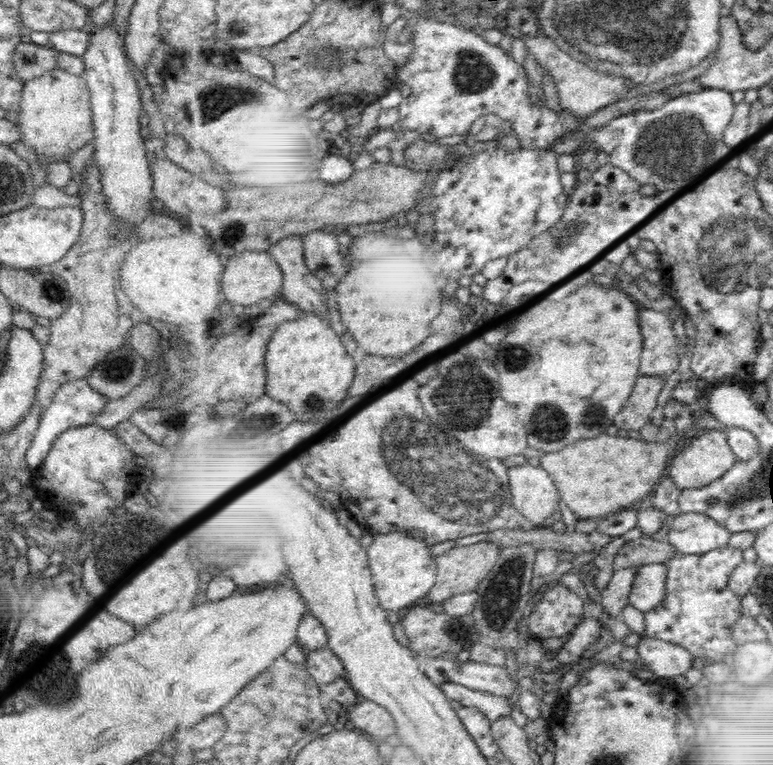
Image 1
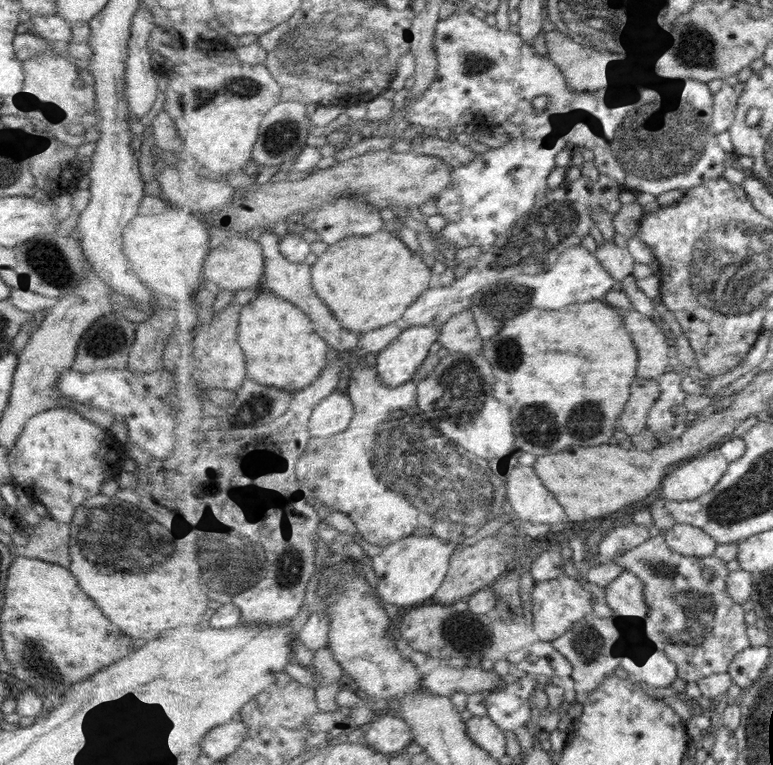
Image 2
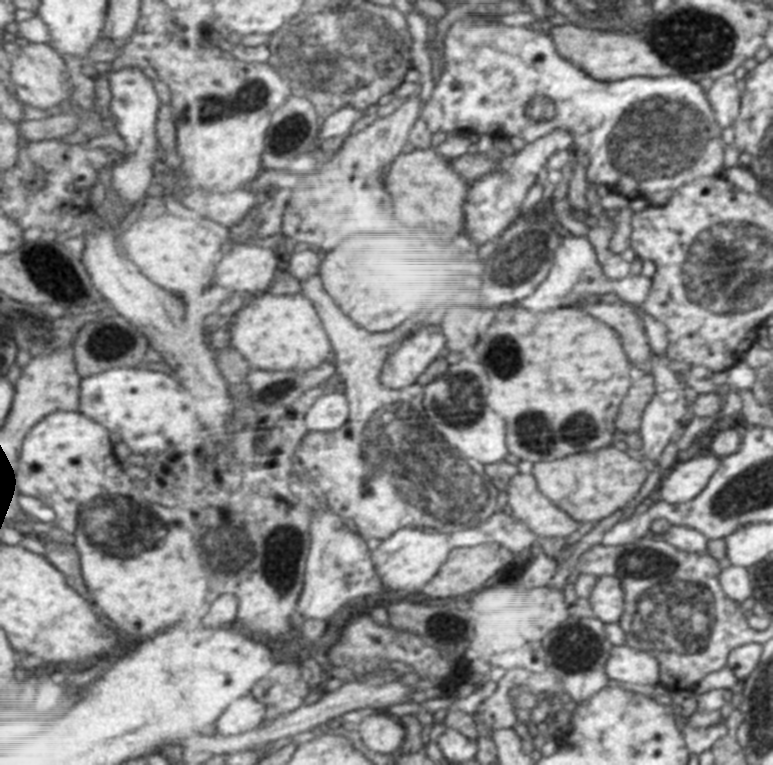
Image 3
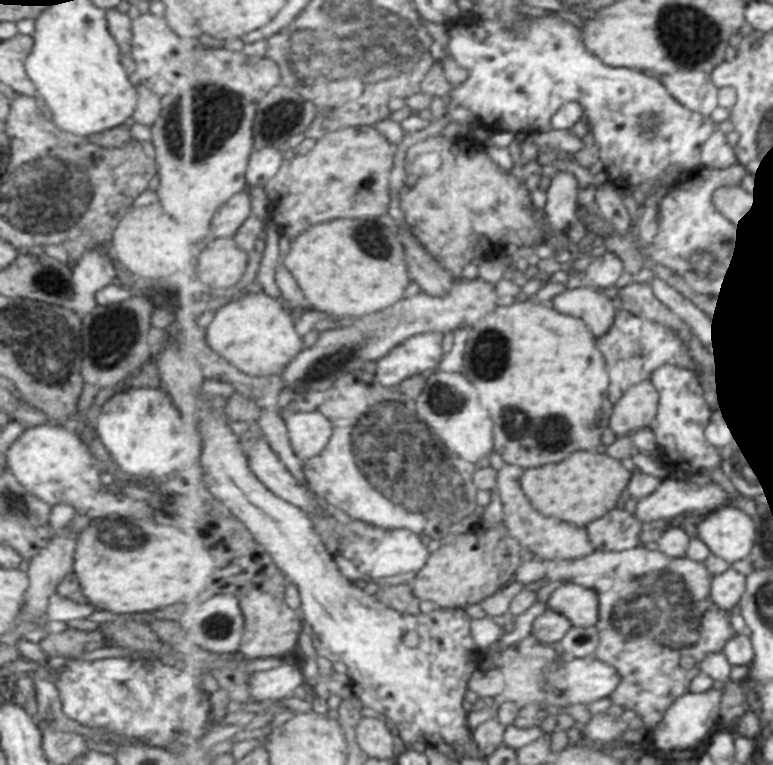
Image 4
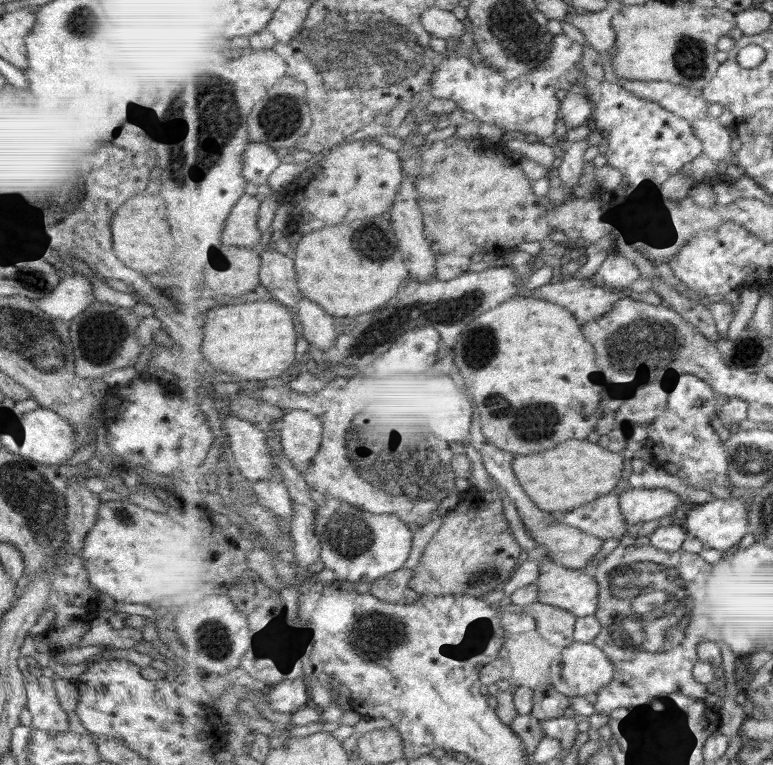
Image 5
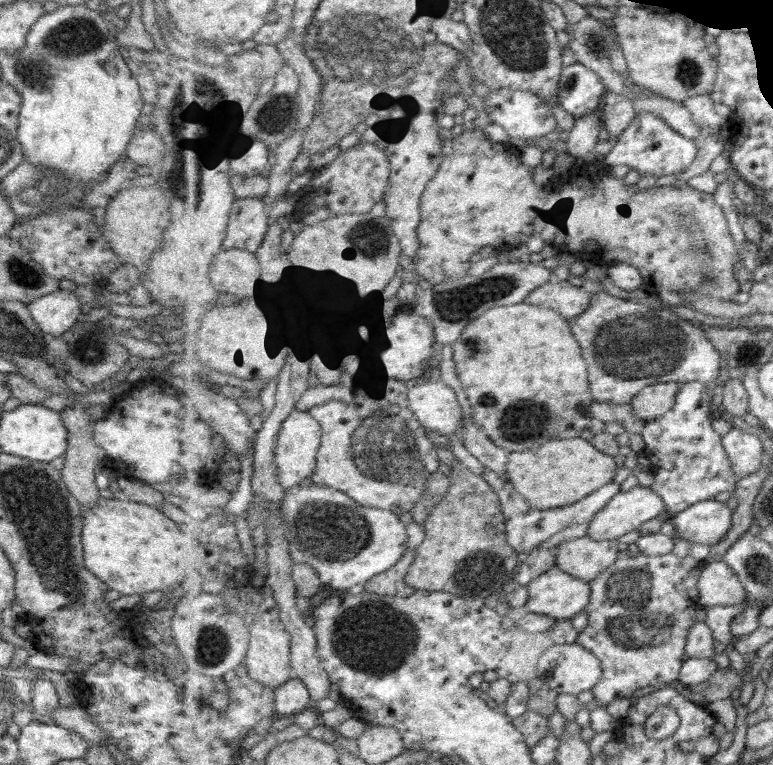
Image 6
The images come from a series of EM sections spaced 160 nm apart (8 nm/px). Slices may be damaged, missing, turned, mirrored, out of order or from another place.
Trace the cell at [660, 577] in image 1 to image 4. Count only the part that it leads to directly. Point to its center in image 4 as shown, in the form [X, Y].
[580, 603]

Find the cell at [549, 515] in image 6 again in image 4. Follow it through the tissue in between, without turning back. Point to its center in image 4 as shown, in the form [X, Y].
[621, 530]

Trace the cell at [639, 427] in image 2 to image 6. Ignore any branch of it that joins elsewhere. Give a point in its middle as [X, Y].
[653, 402]

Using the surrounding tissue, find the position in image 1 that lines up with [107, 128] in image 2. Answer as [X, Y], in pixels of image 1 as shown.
[112, 139]

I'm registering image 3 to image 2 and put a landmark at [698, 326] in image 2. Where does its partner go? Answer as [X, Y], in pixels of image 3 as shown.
[696, 326]

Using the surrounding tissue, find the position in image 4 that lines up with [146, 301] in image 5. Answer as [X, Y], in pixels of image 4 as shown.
[148, 300]

